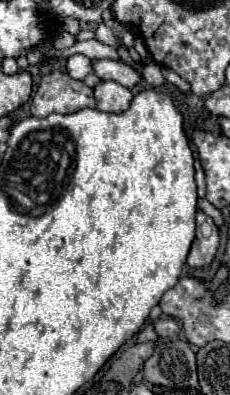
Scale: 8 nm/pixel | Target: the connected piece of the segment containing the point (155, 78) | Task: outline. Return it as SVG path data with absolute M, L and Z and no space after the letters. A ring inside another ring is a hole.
M150 61L143 68L142 77L149 85L153 85L152 87L160 87L166 82L162 75L161 65L154 63L154 61Z

